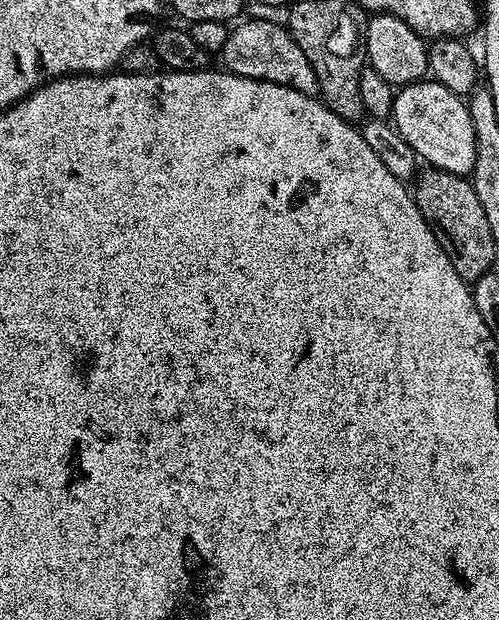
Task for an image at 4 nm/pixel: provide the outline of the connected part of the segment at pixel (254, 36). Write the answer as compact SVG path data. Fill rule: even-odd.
M254 19L238 20L229 30L227 43L223 43L219 60L225 64L222 66L228 72L240 77L291 87L300 93L310 95L317 93L315 67L311 67L311 63L307 63L307 55L303 55L303 51L299 51L299 43L295 43L288 28L276 26L275 23Z

